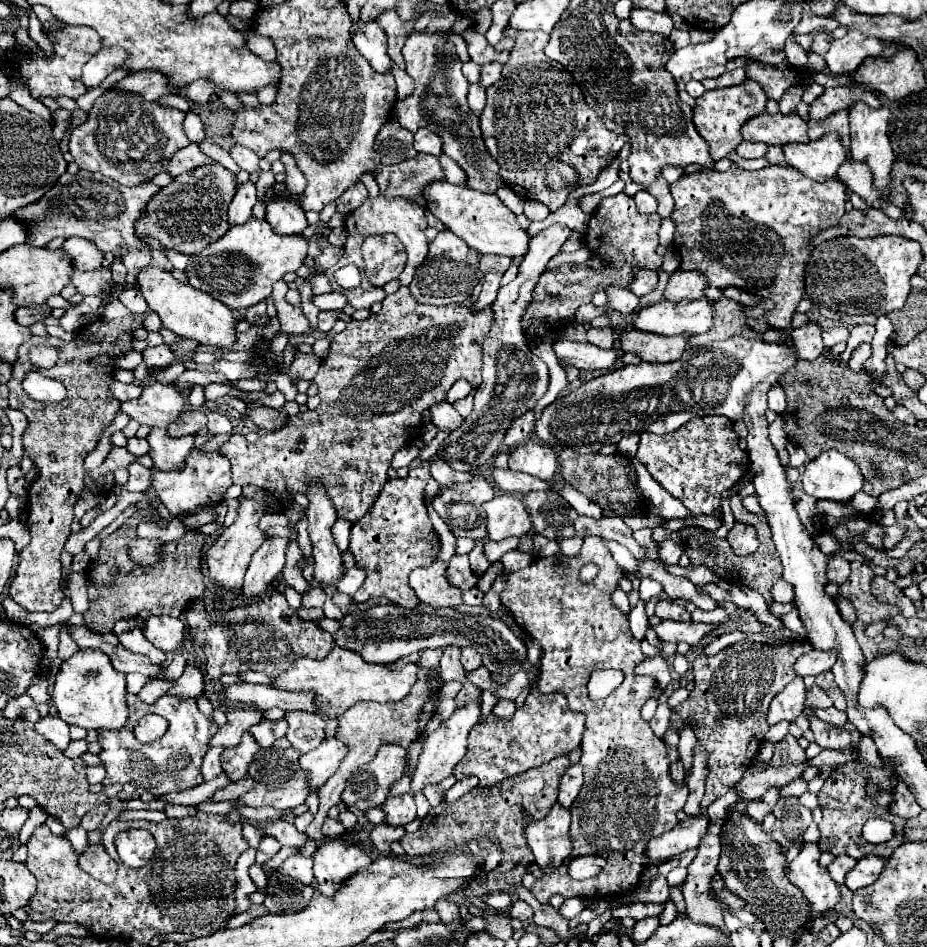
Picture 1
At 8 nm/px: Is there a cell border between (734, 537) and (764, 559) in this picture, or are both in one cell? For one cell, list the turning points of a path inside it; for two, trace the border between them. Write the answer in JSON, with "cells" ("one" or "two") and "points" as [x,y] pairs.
{"cells":"two","points":[[736,521],[751,525],[757,530],[759,548],[757,548],[756,552],[747,556]]}

